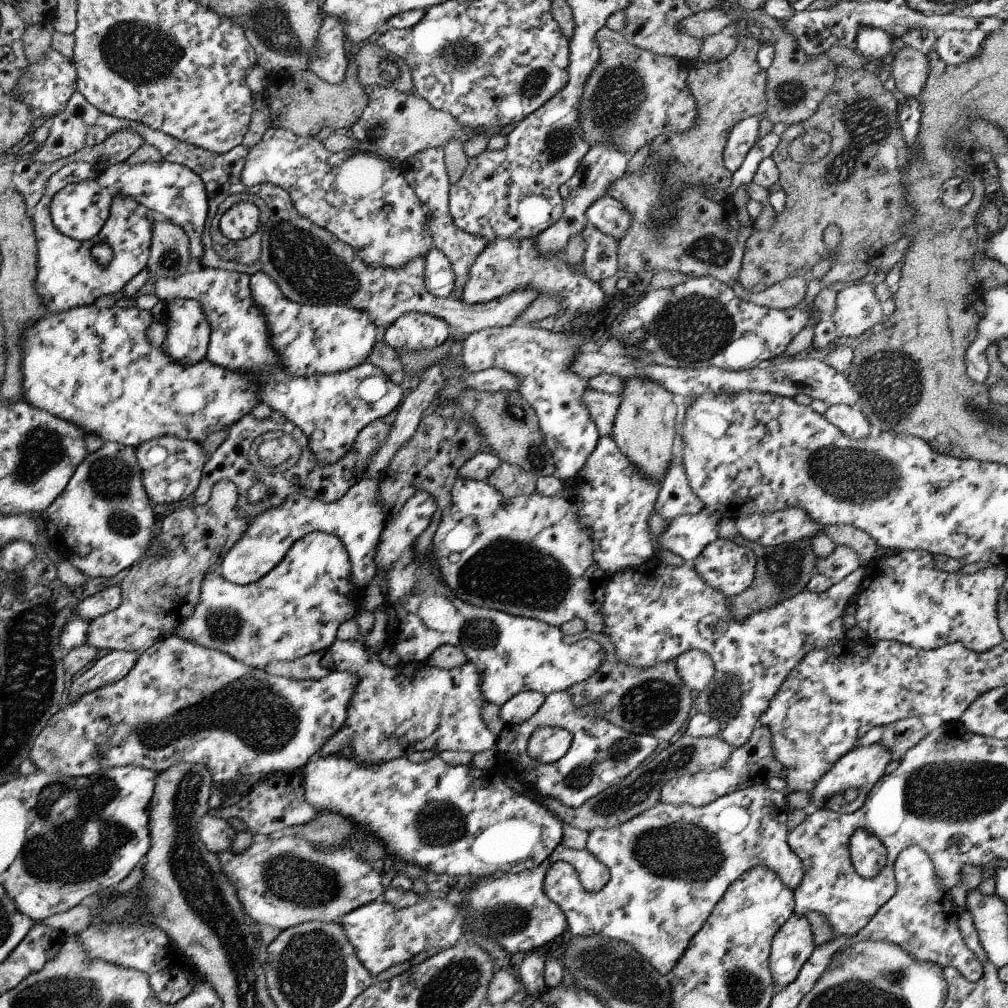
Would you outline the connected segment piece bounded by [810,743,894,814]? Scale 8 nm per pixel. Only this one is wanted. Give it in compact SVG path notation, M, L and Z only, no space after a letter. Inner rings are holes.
M873 743L868 746L860 746L845 754L836 764L817 782L812 790L811 802L813 807L828 807L838 813L855 813L864 806L870 792L884 776L886 766L894 759L891 750L882 743ZM848 788L856 788L859 791L854 802L848 803L844 799L844 792Z

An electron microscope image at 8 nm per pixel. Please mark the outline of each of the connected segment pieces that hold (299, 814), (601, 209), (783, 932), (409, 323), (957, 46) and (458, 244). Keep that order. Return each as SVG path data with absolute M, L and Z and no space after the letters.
M304 770L266 774L267 778L258 782L238 805L210 809L208 816L214 816L228 822L232 821L233 818L238 818L248 826L248 830L256 835L272 835L288 831L292 827L299 827L320 814L306 800L302 771Z
M614 197L599 198L587 211L587 219L600 232L620 242L631 225L631 212Z
M794 912L776 931L771 944L769 967L774 984L784 988L794 982L814 949L808 919Z
M406 313L391 324L383 341L396 351L433 349L444 344L453 330L444 320L431 314Z
M950 29L937 37L934 50L946 64L958 66L979 53L985 37L980 29Z
M436 147L423 150L414 157L407 159L402 164L402 172L405 174L407 181L416 191L418 198L428 208L428 215L431 221L427 229L433 236L433 246L441 250L451 262L452 270L455 274L455 288L464 288L467 284L471 266L474 261L482 254L482 251L489 245L489 242L481 236L467 233L460 230L453 221L449 211L449 190L451 182L445 165L445 152L443 148Z

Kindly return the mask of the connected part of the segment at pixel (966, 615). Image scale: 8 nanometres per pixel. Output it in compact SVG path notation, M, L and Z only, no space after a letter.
M922 549L890 551L884 558L876 553L858 591L856 622L868 639L876 641L895 640L922 650L960 643L968 650L983 653L1005 640L999 627L997 600L1006 577L1006 570L996 566L971 575L951 573L942 570L933 555Z

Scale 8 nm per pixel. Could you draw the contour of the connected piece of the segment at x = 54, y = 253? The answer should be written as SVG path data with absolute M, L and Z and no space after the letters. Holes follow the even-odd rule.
M80 161L67 164L48 179L44 194L32 208L31 216L39 247L35 291L48 311L62 312L78 305L89 305L104 295L119 296L126 283L141 270L147 269L149 264L156 221L152 217L152 210L133 198L115 196L102 230L90 240L77 241L57 229L51 214L53 198L65 186L93 179L96 175L91 163ZM100 242L110 245L114 251L114 259L106 269L98 265L90 254L91 248Z

